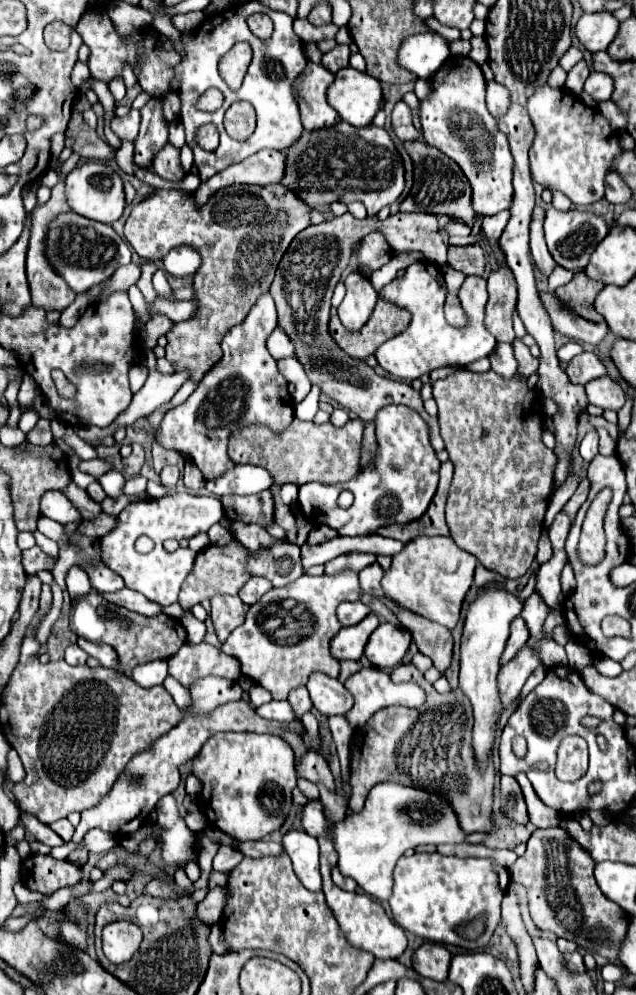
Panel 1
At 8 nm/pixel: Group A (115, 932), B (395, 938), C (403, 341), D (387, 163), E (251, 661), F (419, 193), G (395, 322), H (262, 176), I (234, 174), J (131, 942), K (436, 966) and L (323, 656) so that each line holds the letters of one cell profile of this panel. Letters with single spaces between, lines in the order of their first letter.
A J
B
C
D
E L
F
G
H I
K

